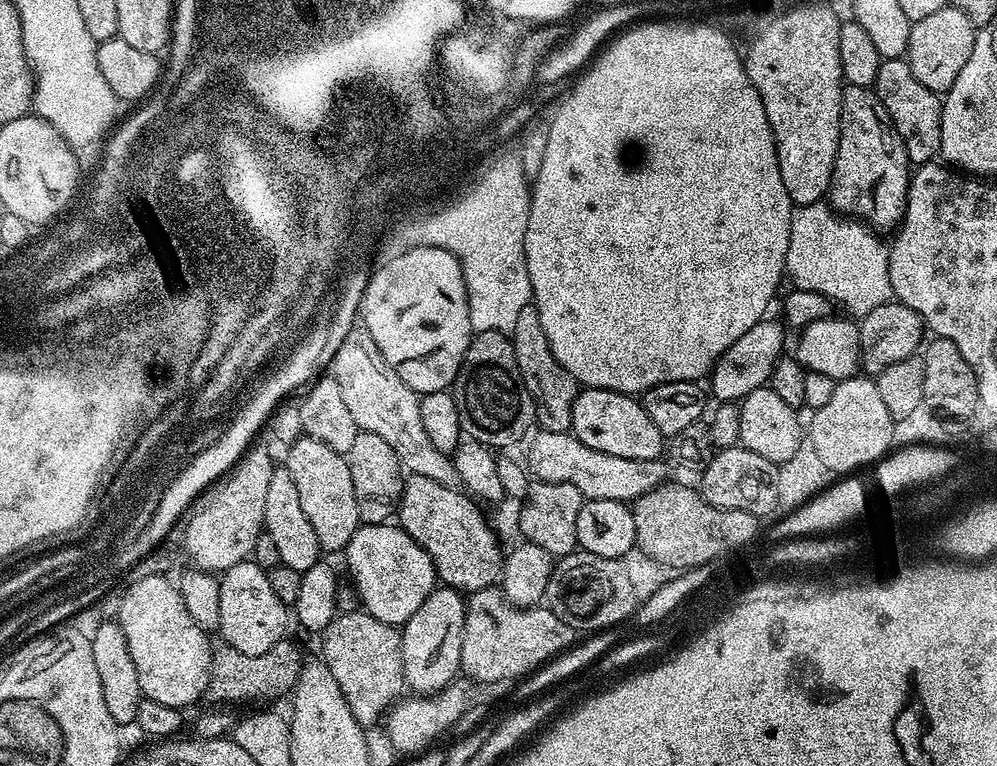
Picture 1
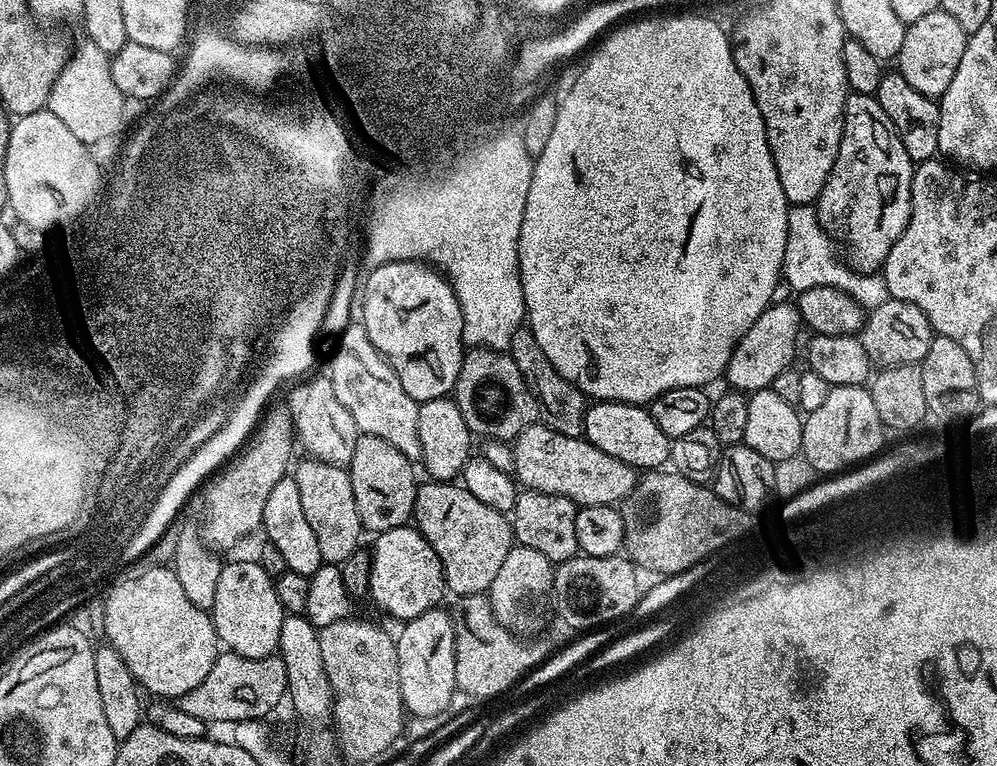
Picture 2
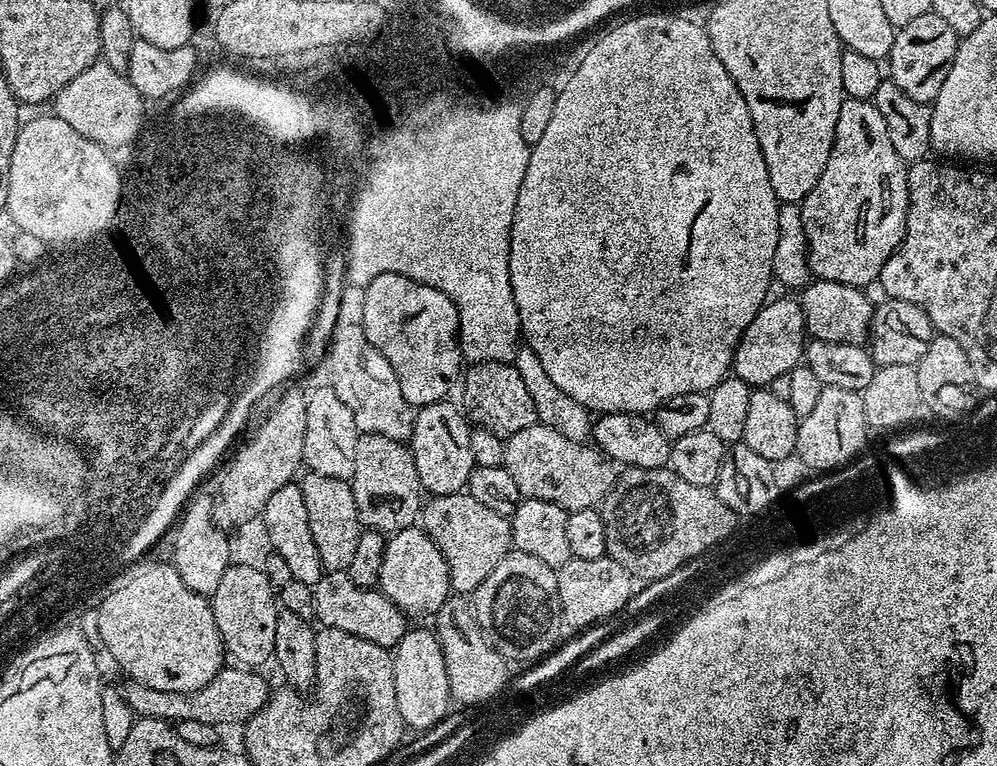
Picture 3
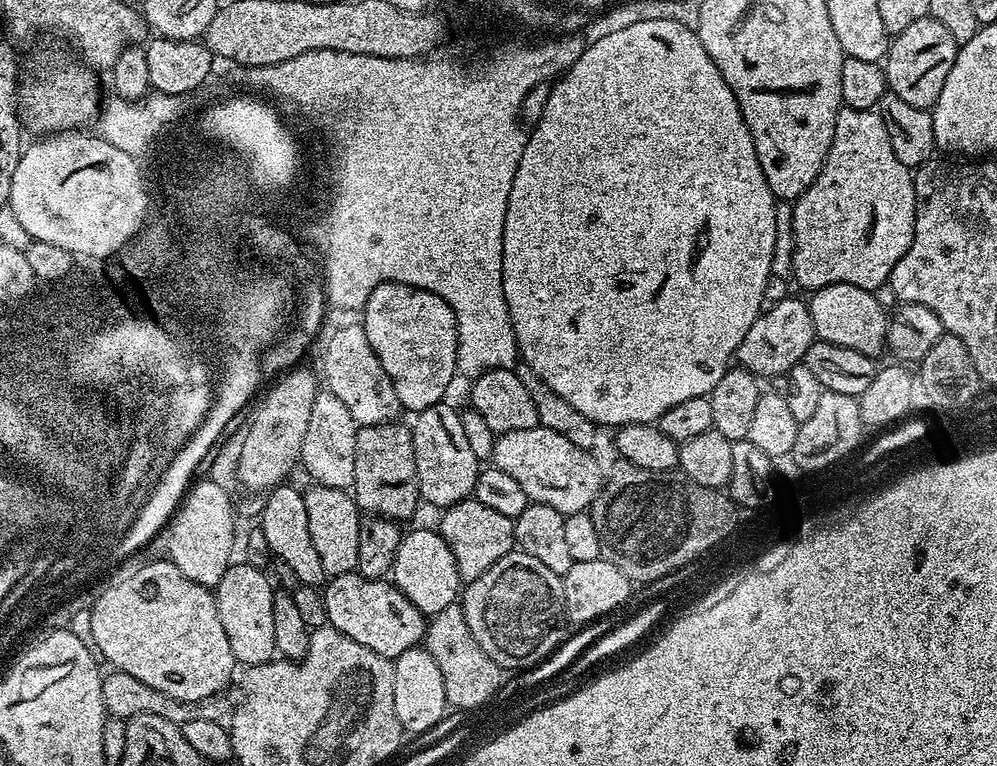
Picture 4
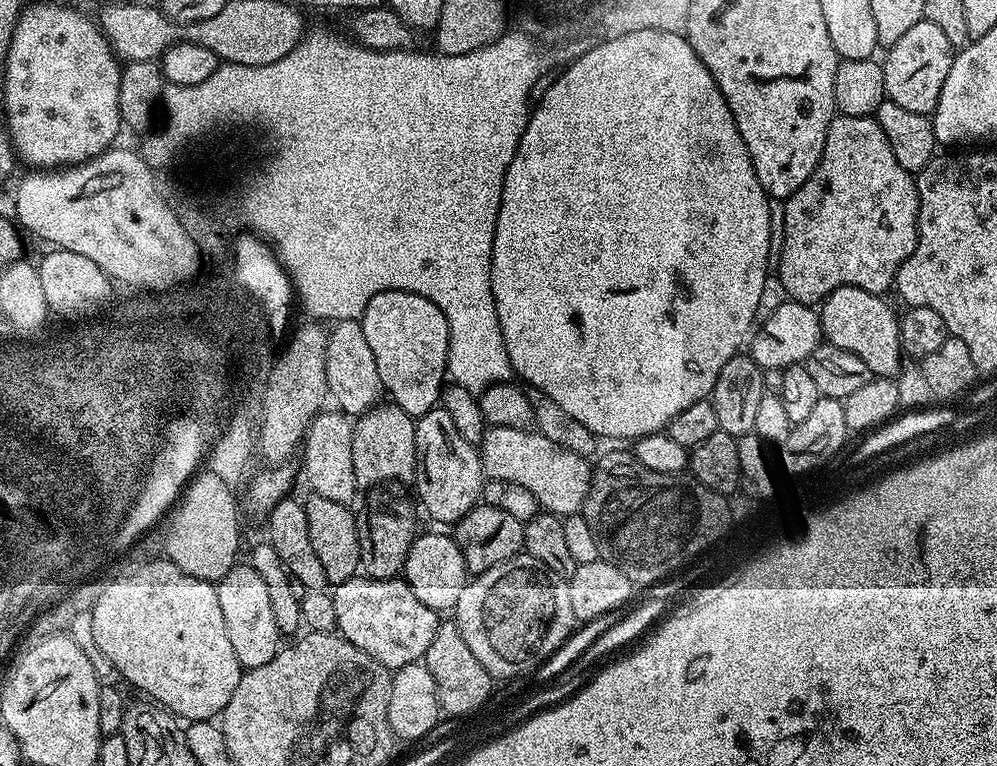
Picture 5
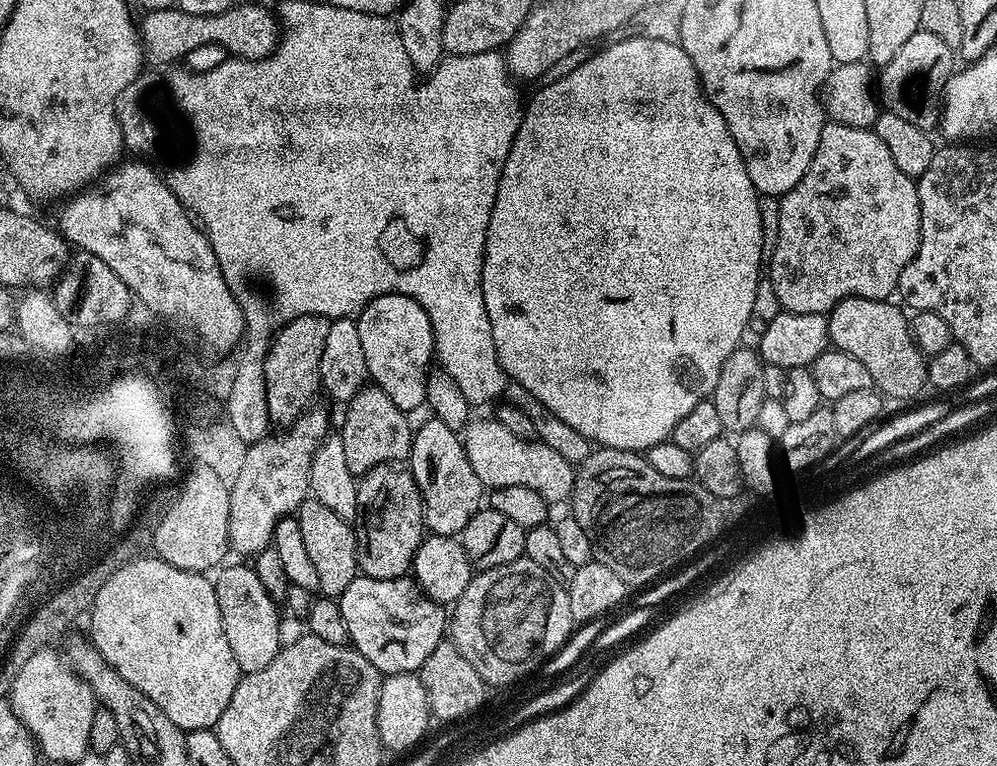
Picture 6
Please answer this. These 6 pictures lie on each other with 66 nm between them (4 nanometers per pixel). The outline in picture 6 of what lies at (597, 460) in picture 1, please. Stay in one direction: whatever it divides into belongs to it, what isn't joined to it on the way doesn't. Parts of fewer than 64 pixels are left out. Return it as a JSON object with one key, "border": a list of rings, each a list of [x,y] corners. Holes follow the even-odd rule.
{"border":[[[494,418],[469,419],[463,429],[462,439],[470,467],[474,469],[474,474],[478,474],[478,482],[482,482],[485,489],[530,486],[530,490],[542,494],[542,498],[552,506],[556,506],[559,500],[567,501],[571,497],[576,481],[576,468],[570,462],[566,462],[562,454],[550,450],[550,446],[518,438]]]}

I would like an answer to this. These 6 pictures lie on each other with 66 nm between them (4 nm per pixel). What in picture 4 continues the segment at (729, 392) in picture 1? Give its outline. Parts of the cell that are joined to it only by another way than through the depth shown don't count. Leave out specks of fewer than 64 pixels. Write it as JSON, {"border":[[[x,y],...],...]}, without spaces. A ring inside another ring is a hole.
{"border":[[[803,299],[780,300],[773,308],[768,306],[761,311],[754,326],[750,326],[746,338],[742,338],[736,347],[735,359],[739,367],[748,369],[758,378],[782,376],[803,361],[806,350],[810,350],[815,339],[814,322],[810,318],[807,303]]]}

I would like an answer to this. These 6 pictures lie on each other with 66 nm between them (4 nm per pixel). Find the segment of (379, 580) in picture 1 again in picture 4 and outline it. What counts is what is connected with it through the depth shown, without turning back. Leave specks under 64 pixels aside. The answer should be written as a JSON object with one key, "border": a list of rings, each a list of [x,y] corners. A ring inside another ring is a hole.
{"border":[[[416,528],[413,532],[405,531],[400,538],[398,554],[392,563],[390,573],[391,583],[396,589],[425,617],[437,616],[446,606],[457,603],[462,592],[462,581],[458,574],[458,562],[454,562],[454,554],[450,554],[450,546],[446,546],[444,539],[440,537],[439,531],[428,528]]]}

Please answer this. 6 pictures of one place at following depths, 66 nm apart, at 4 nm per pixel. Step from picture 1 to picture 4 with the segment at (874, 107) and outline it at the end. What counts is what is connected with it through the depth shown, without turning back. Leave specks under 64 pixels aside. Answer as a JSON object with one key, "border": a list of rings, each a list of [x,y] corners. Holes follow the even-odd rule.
{"border":[[[841,107],[838,118],[834,122],[834,138],[830,142],[830,150],[826,154],[826,162],[822,170],[818,170],[818,178],[792,204],[792,270],[791,279],[796,279],[807,290],[815,290],[831,284],[849,284],[858,286],[867,292],[885,287],[891,281],[894,266],[898,266],[898,258],[910,250],[914,238],[914,218],[916,217],[916,195],[914,194],[913,173],[902,162],[898,162],[898,154],[894,154],[894,146],[890,146],[890,134],[886,134],[886,122],[879,111],[871,108]]]}

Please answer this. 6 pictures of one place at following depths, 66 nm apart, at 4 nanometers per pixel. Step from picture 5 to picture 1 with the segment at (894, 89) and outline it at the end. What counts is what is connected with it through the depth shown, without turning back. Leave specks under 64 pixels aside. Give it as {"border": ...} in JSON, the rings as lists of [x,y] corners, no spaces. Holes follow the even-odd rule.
{"border":[[[946,6],[934,14],[929,14],[926,18],[915,21],[910,30],[906,53],[910,70],[914,70],[914,78],[918,78],[918,82],[922,82],[922,86],[926,86],[931,92],[937,94],[947,92],[950,86],[954,86],[954,78],[958,78],[958,74],[962,74],[962,66],[966,66],[966,58],[970,58],[970,50],[974,50],[976,34],[977,29],[970,22],[970,18],[966,18],[966,14],[962,14],[962,10],[951,6]]]}

